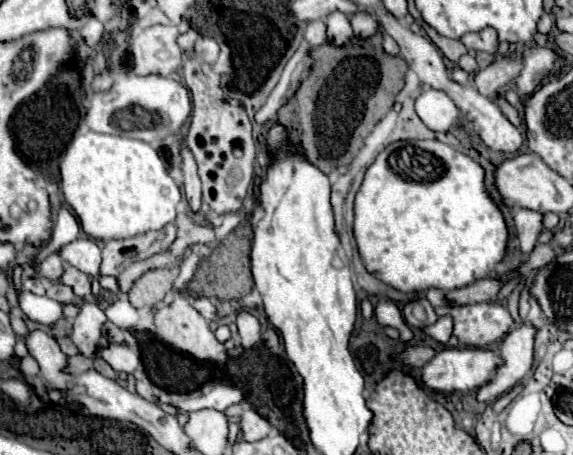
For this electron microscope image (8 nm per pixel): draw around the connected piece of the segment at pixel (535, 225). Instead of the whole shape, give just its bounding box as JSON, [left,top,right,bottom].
[514,208,544,256]

